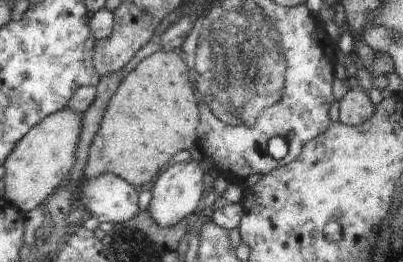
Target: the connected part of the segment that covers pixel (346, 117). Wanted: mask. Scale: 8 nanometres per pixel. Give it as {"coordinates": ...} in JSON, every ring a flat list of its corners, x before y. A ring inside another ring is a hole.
{"coordinates":[[361,85,353,87,340,99,340,122,348,126,363,125,373,117,375,106]]}

